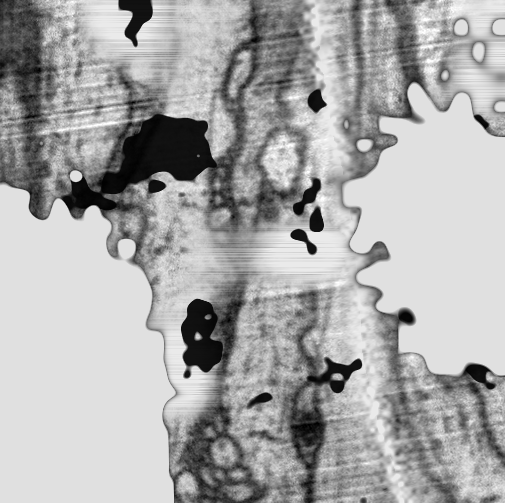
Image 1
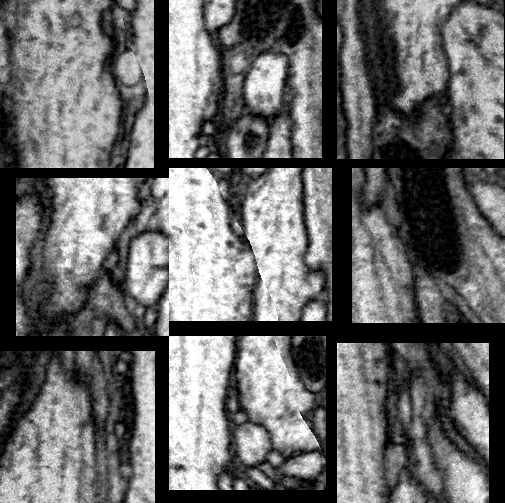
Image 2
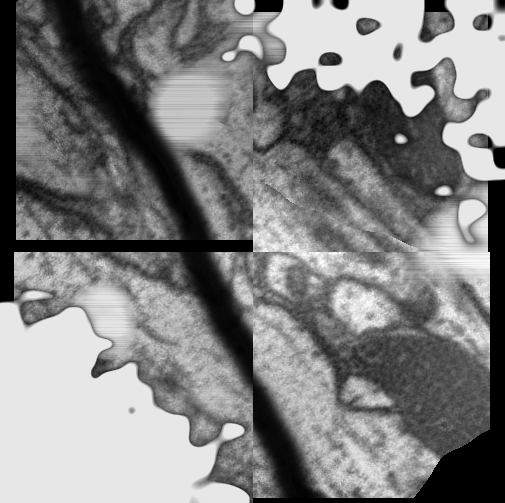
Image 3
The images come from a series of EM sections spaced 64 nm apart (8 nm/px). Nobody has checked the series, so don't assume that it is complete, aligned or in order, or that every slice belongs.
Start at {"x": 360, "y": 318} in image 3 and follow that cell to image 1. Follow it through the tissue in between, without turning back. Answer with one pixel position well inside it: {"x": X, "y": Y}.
{"x": 280, "y": 161}

